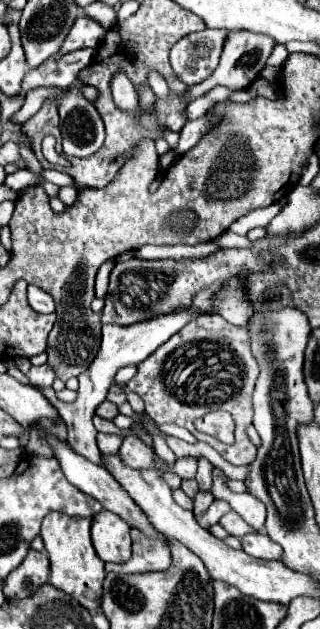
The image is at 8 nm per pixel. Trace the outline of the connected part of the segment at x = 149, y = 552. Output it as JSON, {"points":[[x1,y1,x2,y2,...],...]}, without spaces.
{"points":[[132,529,132,557,126,563,106,563,106,571,116,573,146,573,164,571,172,563,170,547,164,539,144,537,142,531]]}

